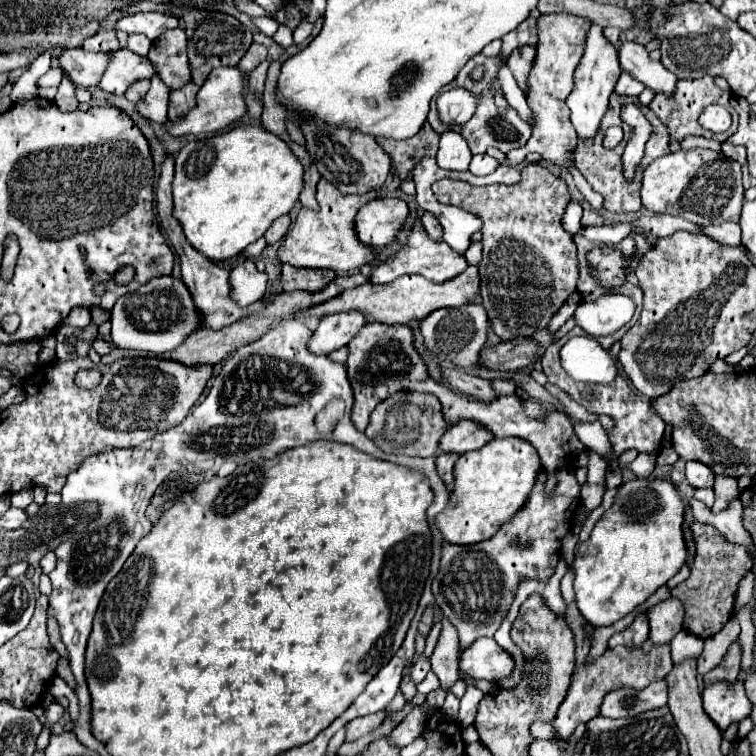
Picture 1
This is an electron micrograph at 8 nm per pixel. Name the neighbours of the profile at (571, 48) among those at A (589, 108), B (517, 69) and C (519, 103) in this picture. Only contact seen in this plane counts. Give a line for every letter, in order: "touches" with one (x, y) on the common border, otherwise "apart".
A: touches (572, 84)
B: touches (531, 69)
C: touches (531, 110)

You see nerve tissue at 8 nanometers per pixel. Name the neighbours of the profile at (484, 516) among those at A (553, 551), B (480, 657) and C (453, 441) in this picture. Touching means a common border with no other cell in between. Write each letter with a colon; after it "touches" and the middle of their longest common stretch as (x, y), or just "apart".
A: touches (503, 523)
B: apart
C: touches (477, 449)

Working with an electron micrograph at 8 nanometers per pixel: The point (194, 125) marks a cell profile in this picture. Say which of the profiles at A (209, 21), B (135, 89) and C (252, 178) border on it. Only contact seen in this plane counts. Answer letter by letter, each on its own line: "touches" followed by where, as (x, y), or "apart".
A: touches (214, 68)
B: apart
C: touches (222, 130)

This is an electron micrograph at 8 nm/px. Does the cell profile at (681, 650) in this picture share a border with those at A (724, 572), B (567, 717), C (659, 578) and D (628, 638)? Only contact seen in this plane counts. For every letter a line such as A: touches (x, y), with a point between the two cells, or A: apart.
A: touches (693, 634)
B: touches (670, 653)
C: apart
D: apart

